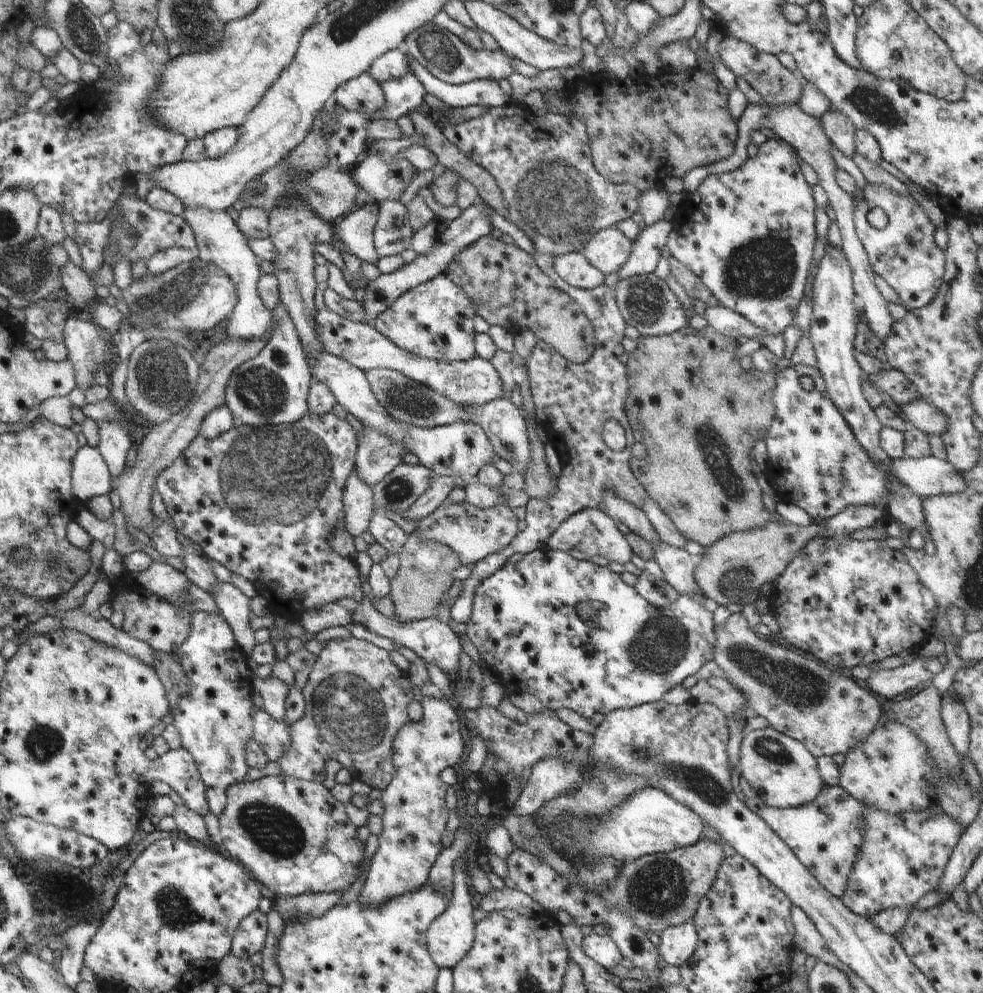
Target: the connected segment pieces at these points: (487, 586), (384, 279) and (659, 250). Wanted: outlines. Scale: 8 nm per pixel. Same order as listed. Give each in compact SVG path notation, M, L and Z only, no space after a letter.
M538 548L526 553L524 558L517 563L504 564L486 577L482 584L478 585L473 596L473 611L471 620L467 624L468 638L476 646L482 660L489 670L494 670L504 678L504 682L514 682L518 690L533 694L544 707L555 713L562 709L570 709L589 719L594 714L605 714L618 709L631 709L635 706L653 703L662 700L662 696L669 690L682 684L684 678L696 674L706 662L713 660L715 649L715 625L712 621L712 613L704 607L701 596L690 597L680 595L670 606L660 608L652 606L645 598L642 598L634 587L626 585L620 574L610 571L608 567L595 565L592 561L574 559L569 553L555 550L542 550Z
M482 202L478 206L472 205L463 210L458 218L449 223L447 229L429 252L423 255L418 254L414 261L404 263L397 271L381 274L376 280L369 281L365 290L358 295L365 312L365 322L372 324L381 312L384 312L401 294L409 291L412 287L428 282L435 276L445 274L447 266L461 250L476 242L480 237L490 235L494 228L491 220L487 217L487 208L488 206Z
M665 219L643 226L638 238L633 241L631 257L617 270L619 278L626 280L636 275L653 273L672 233L673 224Z

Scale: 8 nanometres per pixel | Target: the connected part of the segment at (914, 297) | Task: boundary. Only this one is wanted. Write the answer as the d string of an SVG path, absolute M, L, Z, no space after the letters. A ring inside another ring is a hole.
M867 184L864 190L859 192L862 195L857 201L853 201L853 219L857 237L866 251L870 266L875 274L882 276L888 286L898 294L905 308L917 309L918 307L930 304L938 294L943 274L945 273L945 251L943 251L934 240L935 226L922 209L922 205L912 197L912 195L897 195L884 185ZM872 208L882 208L889 218L889 223L885 228L876 229L871 226L866 219L866 214Z

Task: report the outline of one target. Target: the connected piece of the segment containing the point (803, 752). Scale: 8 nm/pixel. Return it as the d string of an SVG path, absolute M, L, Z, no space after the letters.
M746 726L740 749L739 769L753 791L768 806L785 809L812 802L824 783L820 779L816 757L797 740L778 732L772 727L751 729Z

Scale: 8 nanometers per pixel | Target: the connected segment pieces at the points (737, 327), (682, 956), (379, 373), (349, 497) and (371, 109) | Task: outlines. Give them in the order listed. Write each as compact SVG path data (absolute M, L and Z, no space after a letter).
M708 307L704 316L714 330L720 334L738 339L756 339L768 335L763 328L758 328L747 318L728 307Z
M692 921L665 928L657 947L666 966L682 966L696 950L698 935Z
M368 369L365 371L367 381L378 402L396 420L409 425L431 429L460 421L470 423L473 418L463 409L462 405L439 395L435 390L411 379L400 371L392 369Z
M357 471L349 474L345 482L343 505L345 529L354 537L362 536L369 530L372 515L375 513L373 492L357 477Z
M366 72L338 86L331 102L347 111L375 113L385 107L385 94L382 85Z

